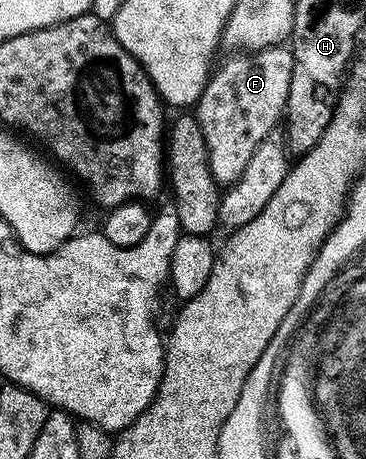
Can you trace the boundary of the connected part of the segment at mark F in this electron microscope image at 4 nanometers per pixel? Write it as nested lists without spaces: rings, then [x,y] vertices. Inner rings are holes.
[[[289,46],[238,53],[211,74],[196,104],[196,116],[209,150],[211,173],[220,185],[240,178],[252,153],[279,126],[292,85],[294,53]]]

